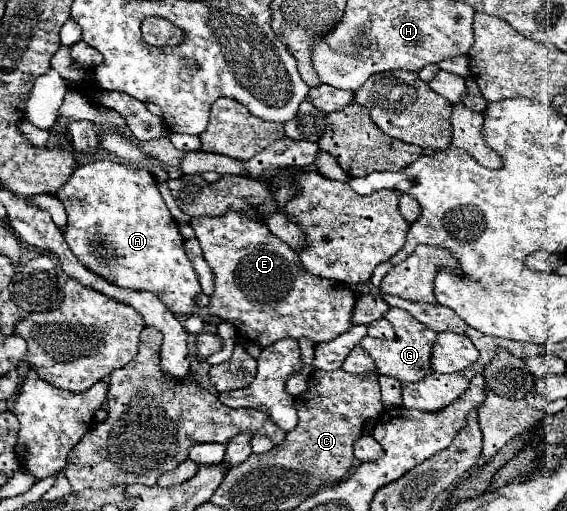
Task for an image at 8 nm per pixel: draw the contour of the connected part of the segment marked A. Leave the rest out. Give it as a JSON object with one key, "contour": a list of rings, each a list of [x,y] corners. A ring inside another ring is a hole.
{"contour":[[[98,159],[90,165],[78,167],[66,187],[54,195],[60,199],[68,215],[64,239],[84,267],[118,287],[154,293],[174,315],[194,315],[198,311],[198,295],[202,295],[198,273],[186,255],[178,223],[172,219],[152,173],[132,165]]]}

